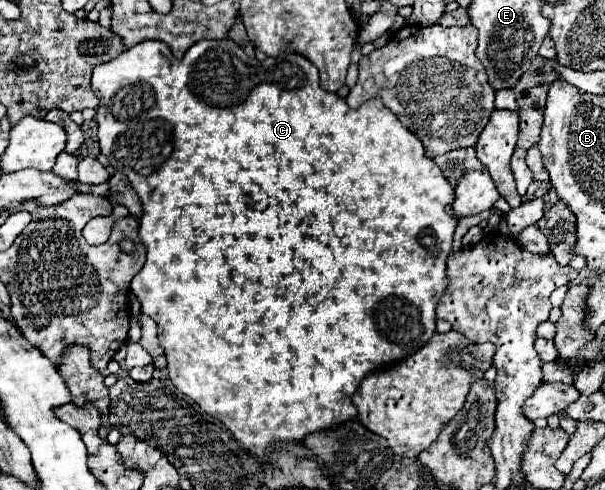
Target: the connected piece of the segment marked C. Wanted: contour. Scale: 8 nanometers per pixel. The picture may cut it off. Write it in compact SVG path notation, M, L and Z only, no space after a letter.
M222 39L222 41L198 41L196 45L192 45L186 55L178 61L174 59L172 51L168 47L164 47L164 43L158 41L144 41L138 43L136 47L120 53L116 59L108 61L108 63L100 63L94 67L92 73L92 91L96 93L96 97L100 99L100 107L96 111L96 121L98 121L98 139L100 139L100 151L102 155L108 157L110 165L116 171L122 171L134 191L140 195L144 213L140 217L140 239L148 249L148 257L146 263L142 267L142 271L132 279L132 293L138 297L140 305L142 305L142 313L152 317L158 325L158 339L166 351L166 359L168 359L168 377L170 381L176 385L178 391L182 391L184 395L188 395L192 401L198 403L198 407L208 413L210 417L218 419L226 427L226 430L241 445L246 446L244 450L253 454L268 455L276 443L302 443L306 435L316 433L316 431L326 431L328 427L338 427L340 423L346 423L348 419L356 417L356 407L352 405L352 395L356 393L356 389L360 387L360 381L370 375L376 373L380 369L392 367L394 363L406 359L408 355L414 355L414 351L418 351L420 347L424 347L432 335L436 333L436 315L434 309L440 301L440 297L444 295L446 287L448 287L448 273L446 273L446 259L452 251L452 237L454 237L454 229L458 223L458 217L446 213L446 207L454 203L454 187L448 183L448 179L440 173L438 165L434 163L434 159L424 155L424 147L420 143L420 139L416 139L416 135L412 135L398 119L396 115L384 107L380 97L374 97L370 101L366 101L364 105L360 105L358 109L350 109L346 105L346 101L336 95L336 93L328 93L318 85L318 69L308 63L306 57L300 57L296 53L284 53L280 57L268 57L264 61L258 59L250 59L246 57L246 53L242 51L242 47L238 47L232 39Z

